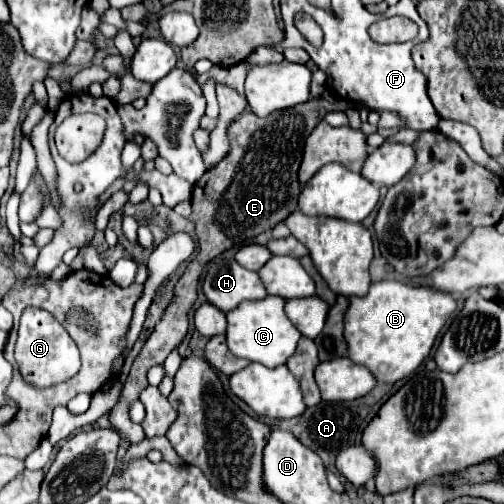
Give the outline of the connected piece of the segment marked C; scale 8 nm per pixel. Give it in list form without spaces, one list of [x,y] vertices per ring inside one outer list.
[[[265,296],[263,300],[257,302],[241,302],[237,310],[231,310],[227,314],[227,346],[231,354],[237,358],[247,358],[251,362],[265,364],[267,368],[285,364],[289,354],[295,352],[301,332],[285,316],[283,306],[285,306],[283,298]]]

